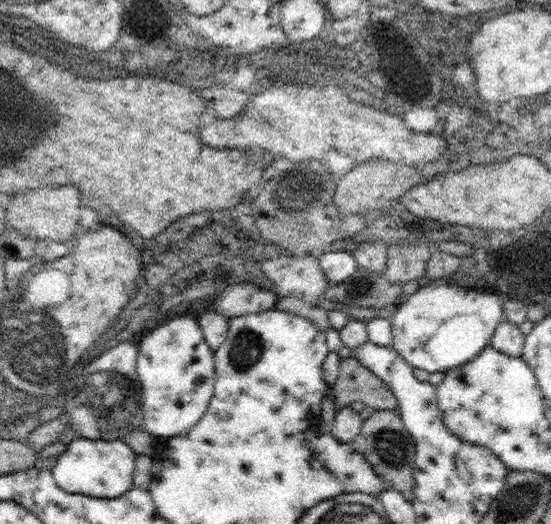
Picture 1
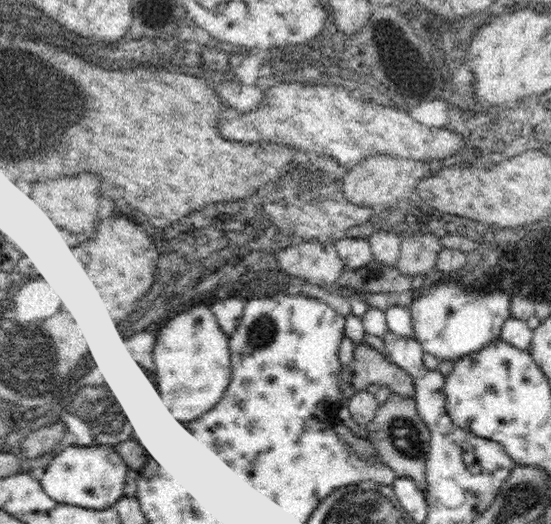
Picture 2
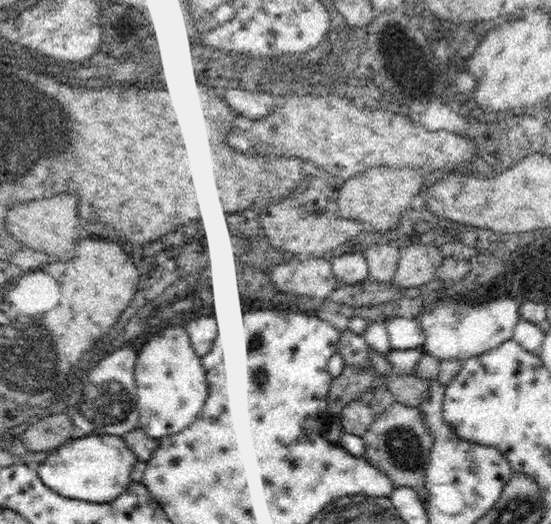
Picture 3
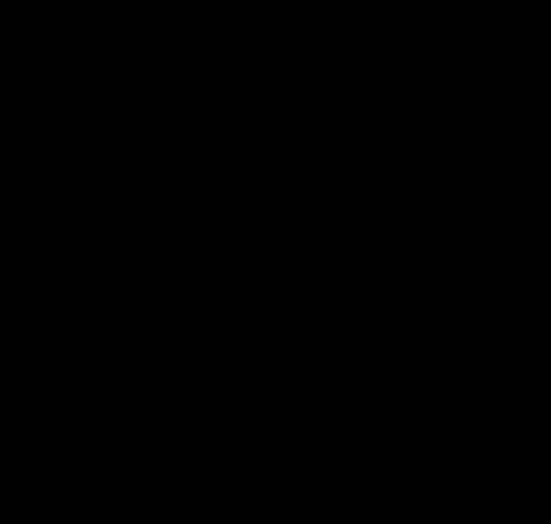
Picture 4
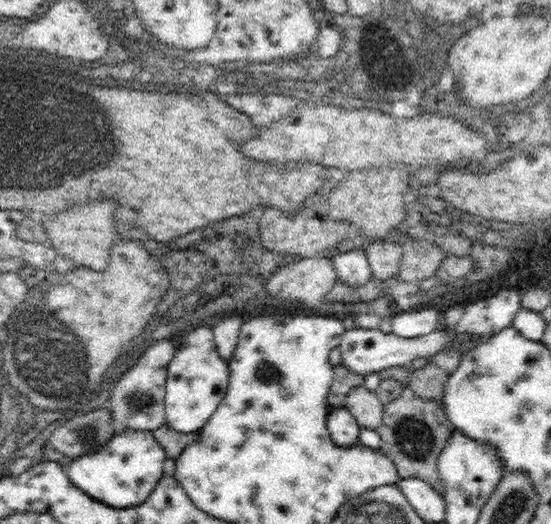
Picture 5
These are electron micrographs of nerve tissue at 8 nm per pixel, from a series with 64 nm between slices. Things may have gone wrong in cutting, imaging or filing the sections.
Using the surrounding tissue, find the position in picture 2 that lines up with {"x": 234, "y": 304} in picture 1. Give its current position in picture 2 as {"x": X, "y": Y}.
{"x": 249, "y": 290}

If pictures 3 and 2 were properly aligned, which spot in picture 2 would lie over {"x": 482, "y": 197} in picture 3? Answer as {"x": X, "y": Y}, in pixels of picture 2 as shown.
{"x": 479, "y": 193}

